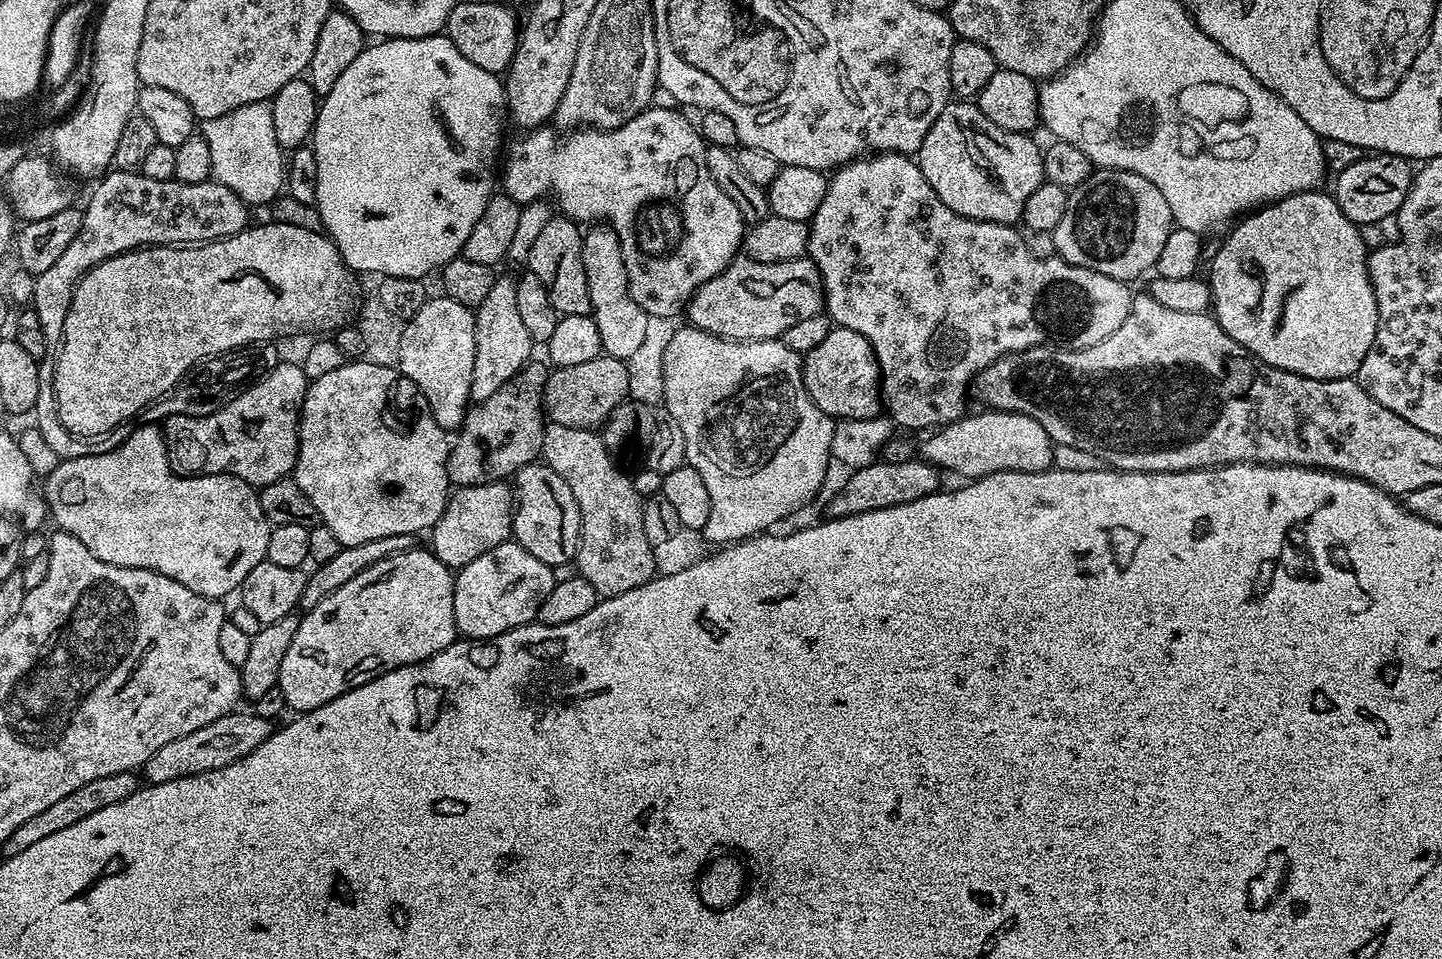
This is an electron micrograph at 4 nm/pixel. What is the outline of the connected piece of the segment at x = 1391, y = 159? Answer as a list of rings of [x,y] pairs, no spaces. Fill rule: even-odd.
[[[1368,154],[1354,162],[1354,166],[1346,166],[1346,170],[1335,173],[1334,179],[1334,198],[1342,214],[1346,214],[1346,218],[1353,220],[1356,225],[1365,226],[1376,224],[1387,216],[1395,217],[1399,213],[1406,194],[1412,189],[1414,168],[1403,156]]]

